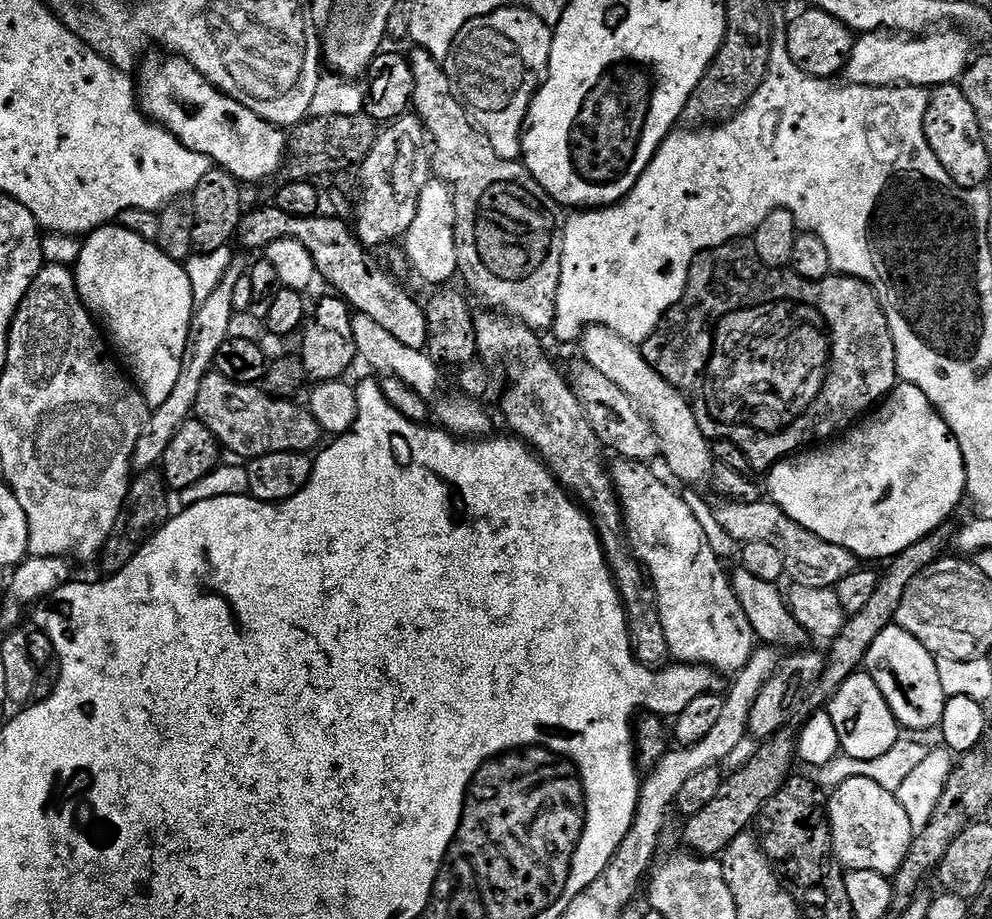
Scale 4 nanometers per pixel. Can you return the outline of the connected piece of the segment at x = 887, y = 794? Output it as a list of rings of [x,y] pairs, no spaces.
[[[852,777],[834,789],[827,805],[828,824],[832,827],[832,851],[841,865],[851,871],[873,871],[887,878],[895,876],[910,850],[914,835],[910,818],[906,818],[906,810],[902,810],[895,792],[878,786],[878,782],[870,782],[870,778]]]

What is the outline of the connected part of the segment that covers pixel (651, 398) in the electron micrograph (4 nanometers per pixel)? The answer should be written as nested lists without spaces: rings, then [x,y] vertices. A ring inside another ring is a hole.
[[[600,324],[585,327],[580,334],[578,347],[582,359],[594,366],[594,370],[599,370],[605,378],[610,378],[610,382],[627,394],[651,422],[660,440],[660,456],[668,463],[669,470],[684,484],[700,484],[707,476],[709,479],[710,441],[702,434],[688,398],[670,386],[670,382],[666,382],[666,378],[662,378],[662,374],[658,374],[650,362],[646,362],[643,351]]]

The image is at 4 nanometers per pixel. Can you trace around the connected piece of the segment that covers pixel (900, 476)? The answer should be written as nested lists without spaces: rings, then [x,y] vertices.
[[[903,382],[897,383],[872,415],[869,415],[859,426],[849,428],[847,432],[843,433],[842,438],[833,439],[827,446],[821,447],[824,448],[821,452],[804,450],[775,464],[766,474],[766,480],[768,480],[767,499],[771,503],[777,504],[791,520],[798,522],[798,526],[818,534],[818,538],[822,538],[834,546],[842,546],[846,550],[850,550],[861,561],[881,560],[884,562],[897,556],[902,550],[914,546],[914,542],[926,538],[936,529],[945,527],[949,523],[947,520],[951,518],[952,511],[959,506],[960,499],[962,501],[965,499],[968,483],[966,482],[966,466],[958,442],[952,436],[952,431],[946,426],[946,422],[940,417],[940,413],[930,402],[930,398],[926,398],[926,394],[922,394],[922,390],[918,390],[918,386]]]

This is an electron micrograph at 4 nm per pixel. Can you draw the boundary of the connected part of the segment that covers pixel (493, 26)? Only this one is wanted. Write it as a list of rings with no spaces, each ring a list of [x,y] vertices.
[[[500,8],[485,16],[474,18],[462,26],[454,38],[450,54],[442,61],[444,72],[452,83],[452,93],[464,108],[468,120],[488,139],[494,154],[503,160],[521,159],[520,136],[524,133],[524,123],[528,117],[528,107],[536,91],[548,77],[550,46],[553,29],[542,22],[529,8]]]

